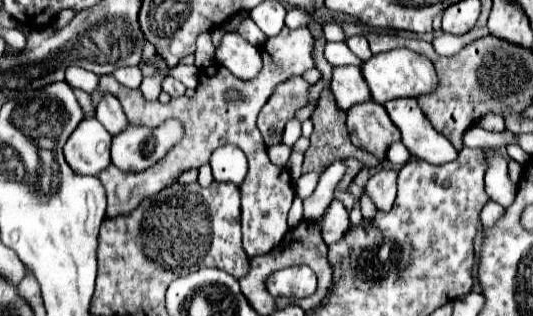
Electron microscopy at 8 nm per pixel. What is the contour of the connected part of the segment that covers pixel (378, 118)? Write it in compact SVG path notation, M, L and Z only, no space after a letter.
M377 102L357 104L347 110L347 128L353 146L373 154L379 162L385 160L385 152L397 140L401 140L399 128L391 122L385 108Z

